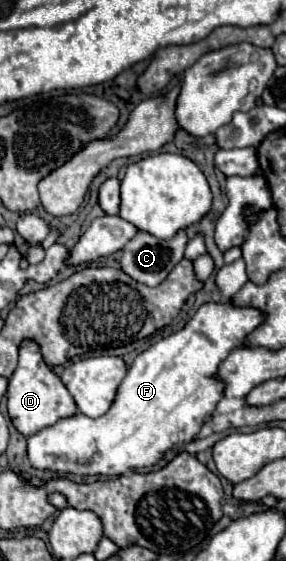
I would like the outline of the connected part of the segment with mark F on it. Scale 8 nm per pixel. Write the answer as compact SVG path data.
M206 303L198 309L198 313L186 323L184 329L172 333L170 337L160 339L150 349L140 353L130 365L126 377L122 379L116 399L106 415L92 419L82 413L74 417L66 417L56 425L50 425L36 435L28 437L28 459L34 469L40 471L56 471L56 473L74 473L74 475L124 475L130 469L152 467L160 461L160 457L178 443L190 443L204 419L216 409L216 403L222 399L222 381L214 377L220 361L224 357L244 345L246 335L254 331L262 323L262 313L254 307L232 307L230 303Z

